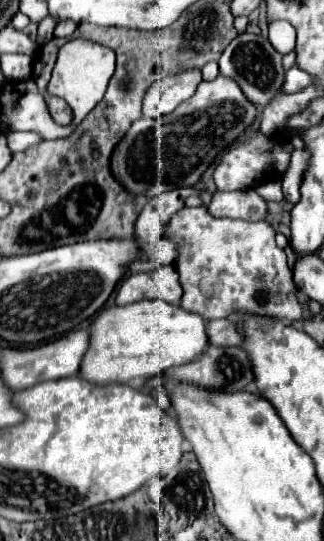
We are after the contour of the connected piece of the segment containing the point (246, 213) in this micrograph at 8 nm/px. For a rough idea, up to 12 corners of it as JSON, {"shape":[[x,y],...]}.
{"shape":[[253,188],[215,192],[215,218],[263,220],[267,204]]}

